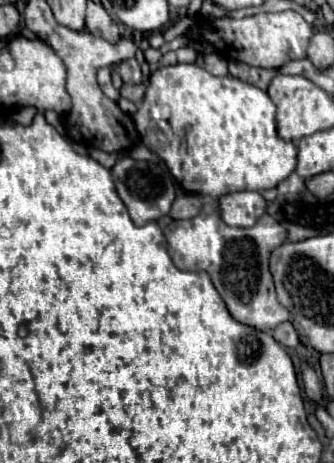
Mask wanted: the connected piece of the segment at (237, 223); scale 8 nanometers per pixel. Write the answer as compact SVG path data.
M237 191L219 199L221 217L231 227L251 227L267 211L267 201L255 191Z

